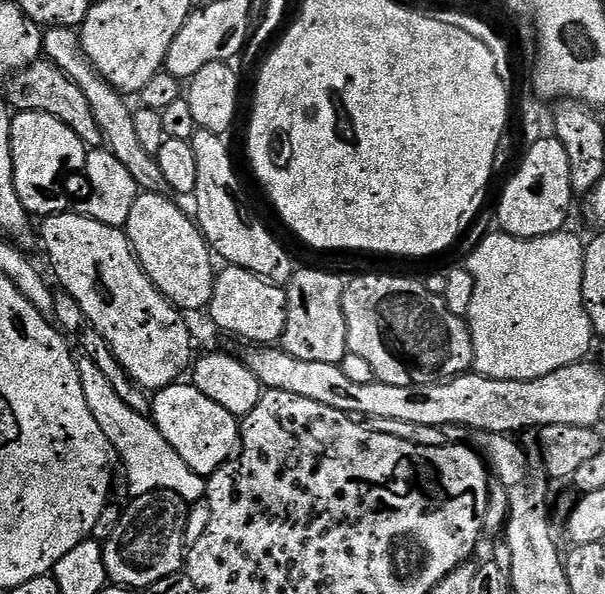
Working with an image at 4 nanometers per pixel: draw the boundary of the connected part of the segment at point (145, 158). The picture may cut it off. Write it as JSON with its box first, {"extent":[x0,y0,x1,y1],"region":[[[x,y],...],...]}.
{"extent":[42,26,168,194],"region":[[[52,26],[43,33],[42,36],[42,53],[51,62],[55,62],[61,70],[70,77],[76,84],[76,88],[80,88],[80,92],[84,92],[84,96],[88,96],[88,104],[92,108],[92,116],[96,120],[96,124],[102,133],[102,140],[105,149],[112,152],[112,156],[116,156],[116,160],[120,160],[120,164],[124,164],[124,168],[128,168],[128,172],[132,175],[132,180],[136,180],[139,191],[147,194],[166,194],[168,191],[168,180],[164,180],[163,174],[160,172],[160,164],[155,155],[144,152],[143,146],[140,145],[140,139],[136,137],[136,124],[134,123],[134,115],[132,106],[129,106],[127,99],[121,90],[115,90],[112,84],[108,84],[98,75],[97,70],[86,58],[86,53],[82,50],[82,39],[77,29],[68,26]]]}

